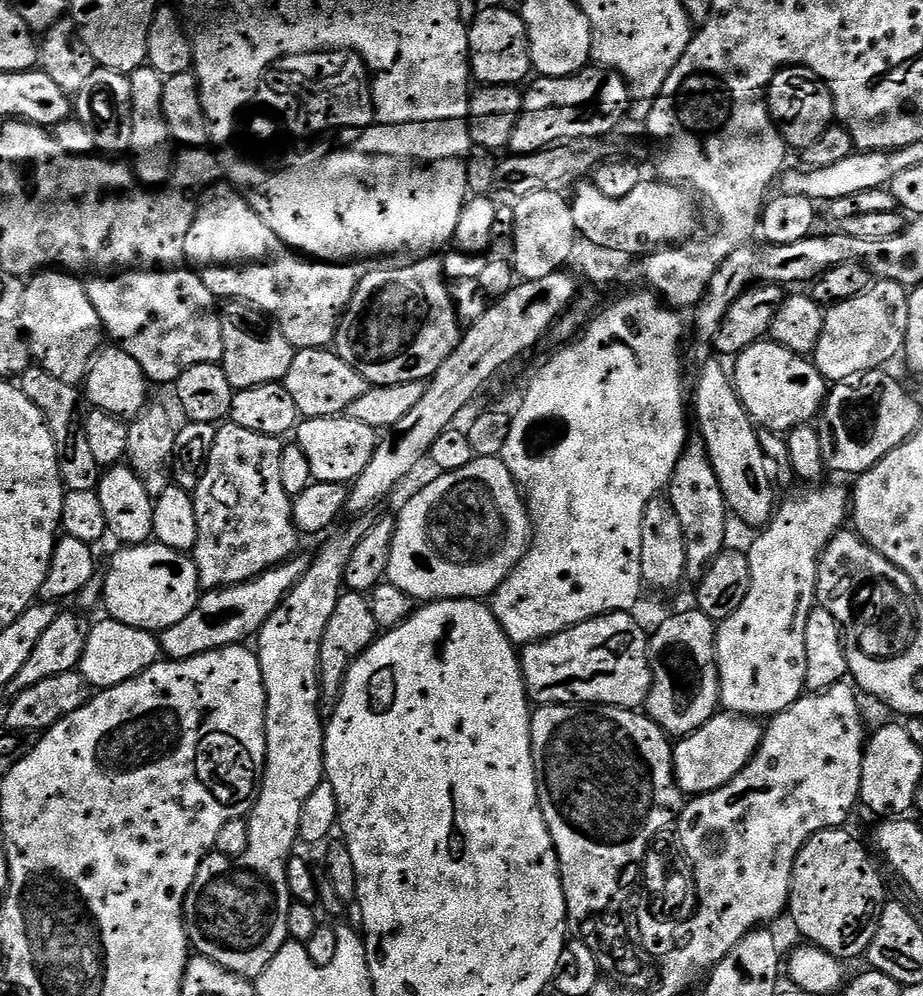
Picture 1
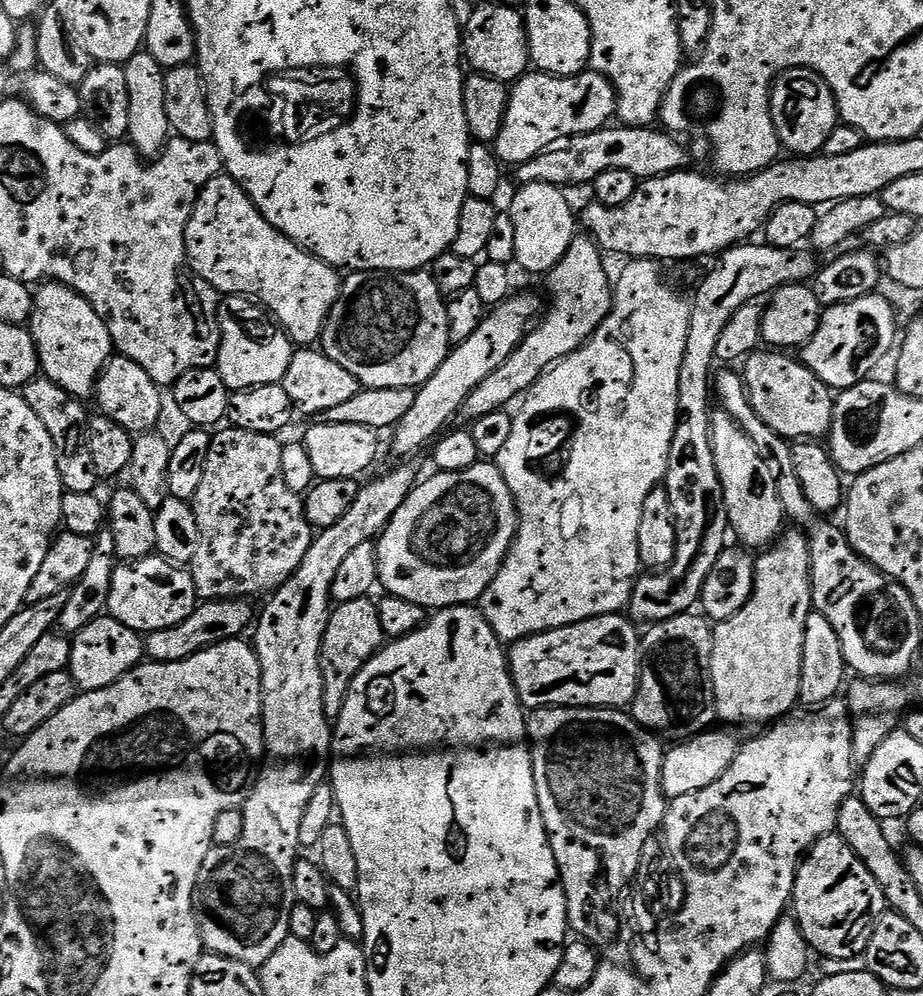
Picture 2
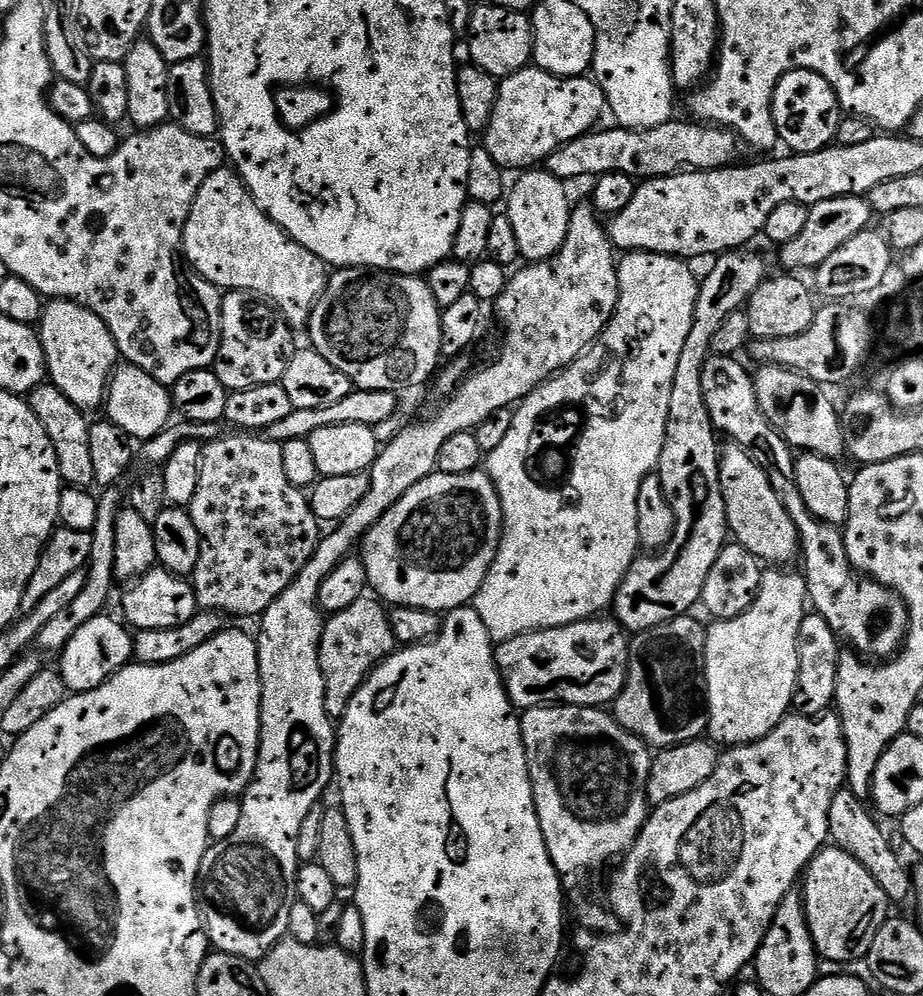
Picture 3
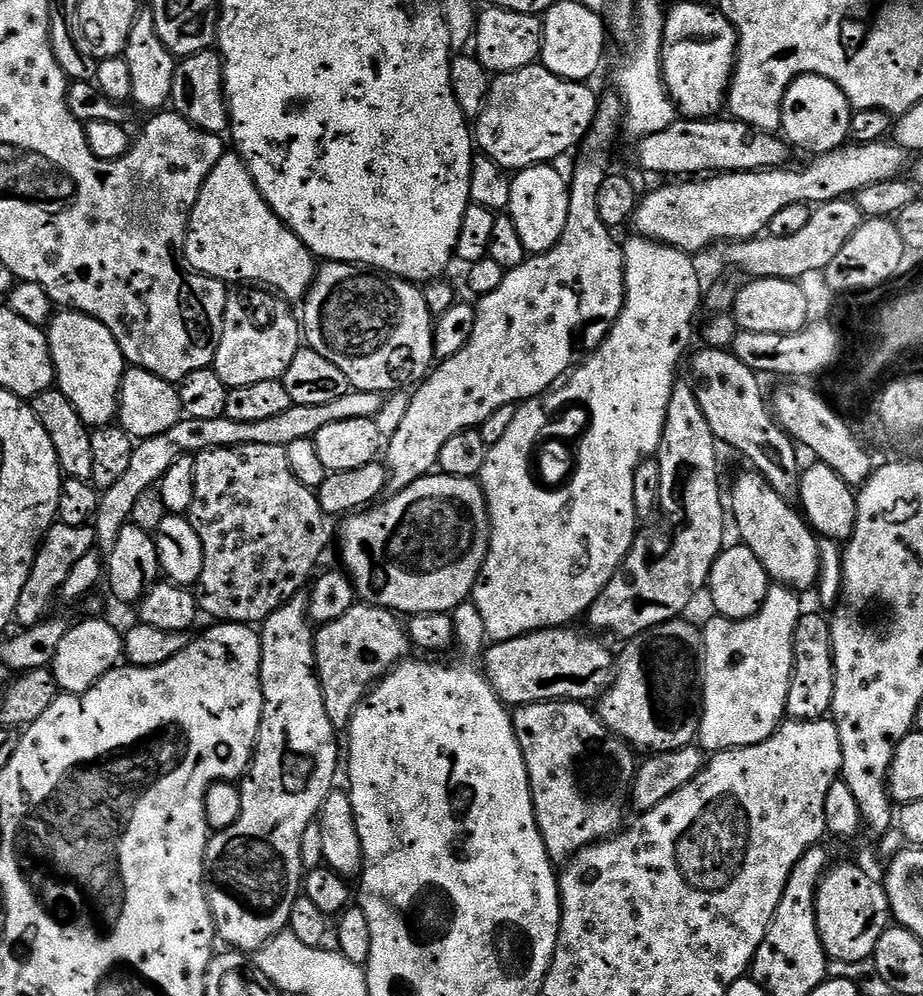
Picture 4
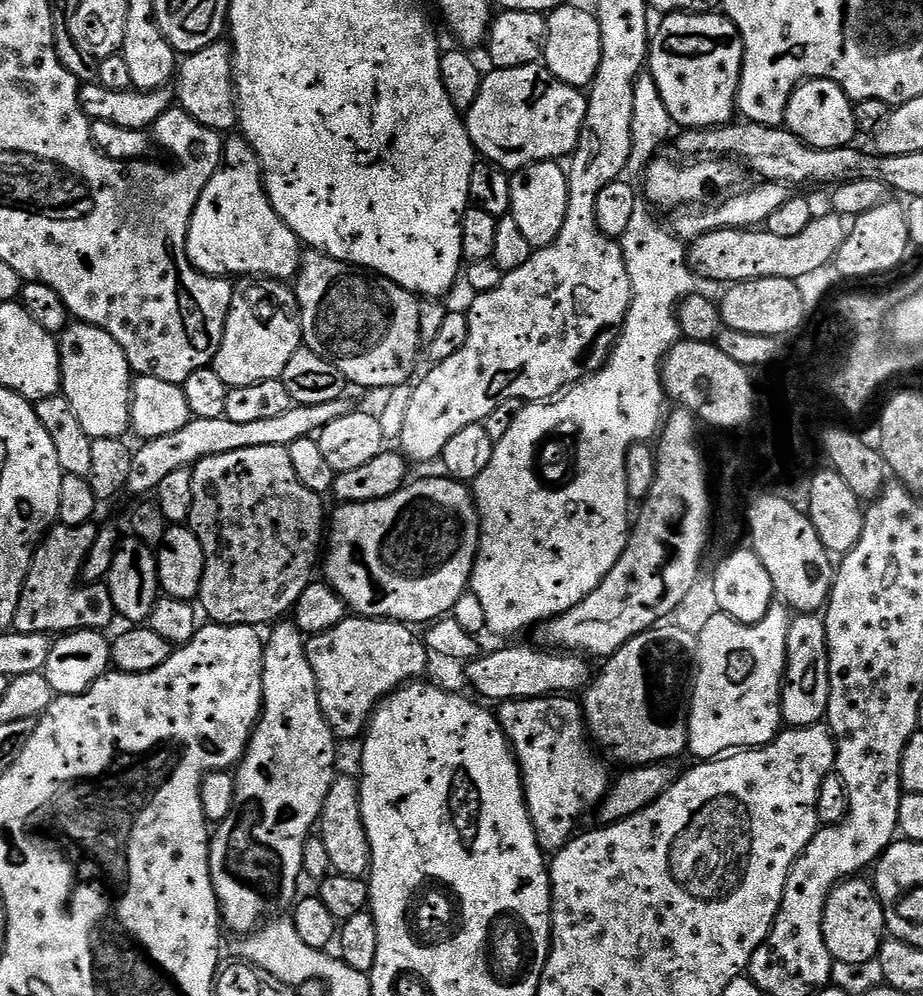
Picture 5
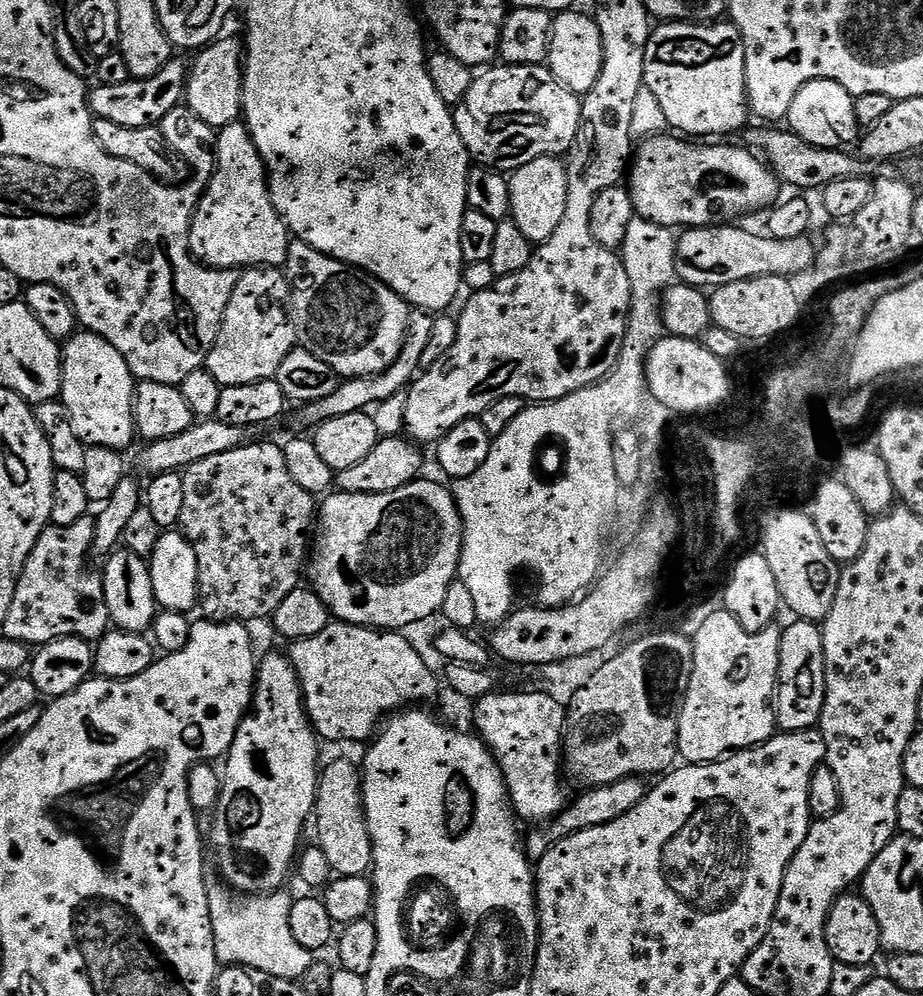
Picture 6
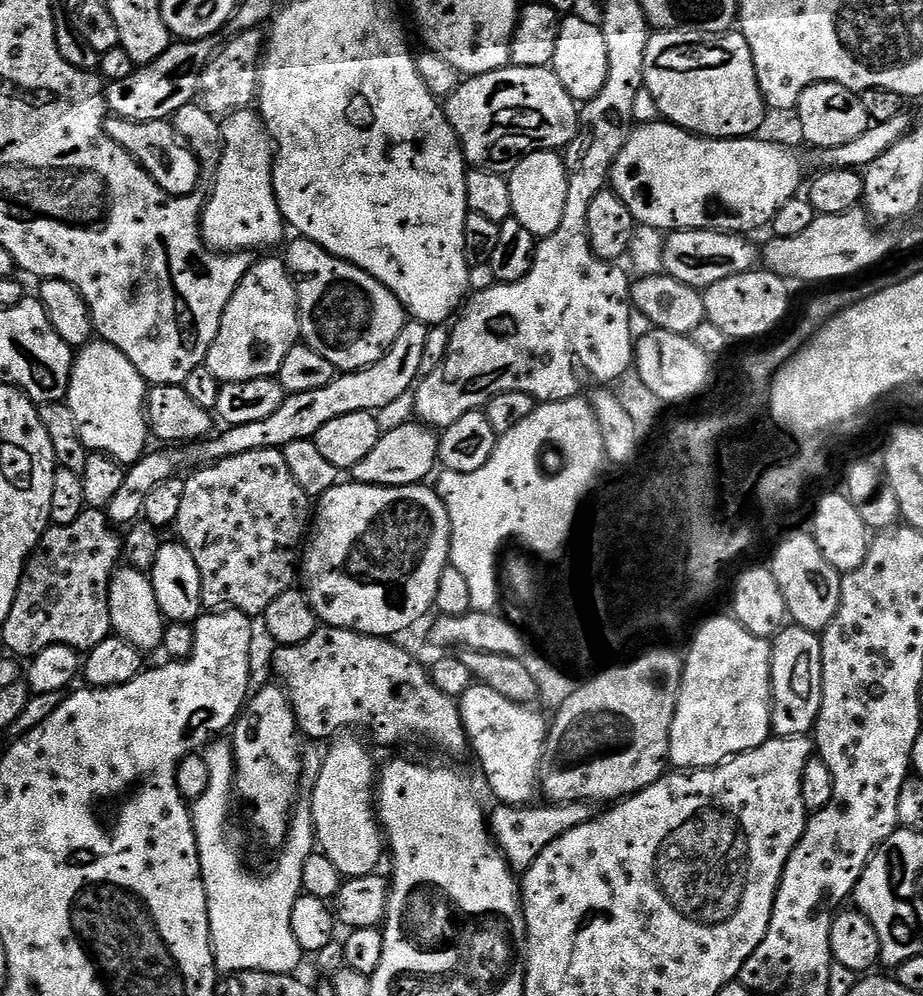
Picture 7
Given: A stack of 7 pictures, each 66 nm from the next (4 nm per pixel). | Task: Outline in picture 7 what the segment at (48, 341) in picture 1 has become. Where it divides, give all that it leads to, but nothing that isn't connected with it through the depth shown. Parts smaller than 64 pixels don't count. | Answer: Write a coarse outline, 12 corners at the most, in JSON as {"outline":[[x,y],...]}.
{"outline":[[105,340],[75,353],[66,402],[89,453],[150,441],[148,389]]}

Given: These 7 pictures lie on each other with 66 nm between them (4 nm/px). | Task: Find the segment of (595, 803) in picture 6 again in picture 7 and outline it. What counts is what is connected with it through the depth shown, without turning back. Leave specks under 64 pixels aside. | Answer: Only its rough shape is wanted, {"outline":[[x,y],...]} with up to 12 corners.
{"outline":[[591,800],[496,806],[499,851],[522,874],[598,814]]}

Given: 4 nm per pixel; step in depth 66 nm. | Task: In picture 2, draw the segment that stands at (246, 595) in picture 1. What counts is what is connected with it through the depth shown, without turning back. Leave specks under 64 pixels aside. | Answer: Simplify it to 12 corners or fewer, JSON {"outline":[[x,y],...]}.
{"outline":[[206,600],[178,626],[147,633],[149,661],[169,664],[249,631],[248,600]]}

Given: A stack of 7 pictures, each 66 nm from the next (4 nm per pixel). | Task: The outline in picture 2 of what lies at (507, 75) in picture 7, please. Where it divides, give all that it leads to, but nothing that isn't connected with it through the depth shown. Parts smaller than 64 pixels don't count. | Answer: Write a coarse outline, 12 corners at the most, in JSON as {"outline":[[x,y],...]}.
{"outline":[[532,70],[511,85],[494,151],[519,166],[615,116],[602,74]]}

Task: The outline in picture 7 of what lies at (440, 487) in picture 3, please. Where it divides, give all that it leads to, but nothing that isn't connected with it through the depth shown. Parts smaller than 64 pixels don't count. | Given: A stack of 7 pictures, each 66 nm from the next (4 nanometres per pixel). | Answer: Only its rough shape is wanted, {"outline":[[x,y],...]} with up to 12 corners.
{"outline":[[337,482],[302,552],[317,621],[399,637],[450,567],[435,487]]}

